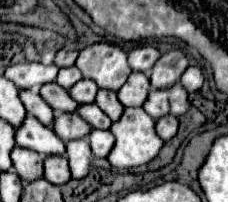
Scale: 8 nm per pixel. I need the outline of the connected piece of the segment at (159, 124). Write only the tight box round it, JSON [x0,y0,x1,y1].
[156,115,178,141]

